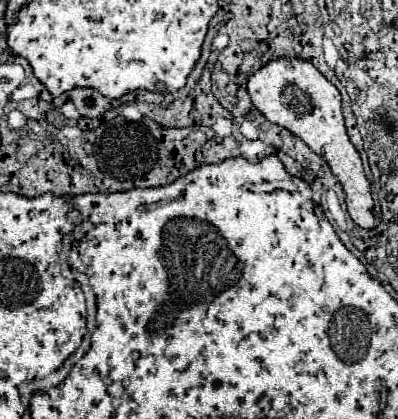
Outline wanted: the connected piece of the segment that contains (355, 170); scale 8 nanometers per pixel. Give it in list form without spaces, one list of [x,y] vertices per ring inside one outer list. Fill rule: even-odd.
[[[282,57],[280,61],[270,61],[262,69],[258,69],[248,79],[248,93],[254,107],[270,121],[280,127],[286,127],[296,137],[300,137],[314,153],[322,155],[332,173],[344,187],[348,213],[356,225],[362,229],[374,229],[378,219],[372,213],[372,193],[370,183],[364,175],[362,159],[356,147],[350,143],[344,117],[342,117],[342,99],[340,91],[310,63],[304,59],[288,59]]]

